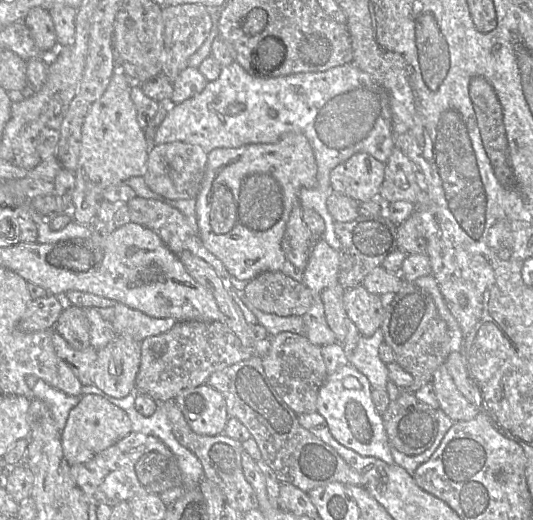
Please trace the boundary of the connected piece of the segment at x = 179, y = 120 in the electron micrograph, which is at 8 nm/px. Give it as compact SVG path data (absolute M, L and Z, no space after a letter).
M237 61L222 67L220 76L207 83L204 90L186 101L170 105L152 145L185 142L199 145L207 154L217 148L238 148L247 144L275 143L288 132L302 132L308 139L317 164L316 185L299 191L302 208L315 210L324 220L323 238L339 252L340 241L327 210L326 200L333 192L330 173L340 163L356 153L367 153L386 163L395 145L392 134L392 114L388 91L356 64L348 63L321 72L303 72L280 77L250 75Z

